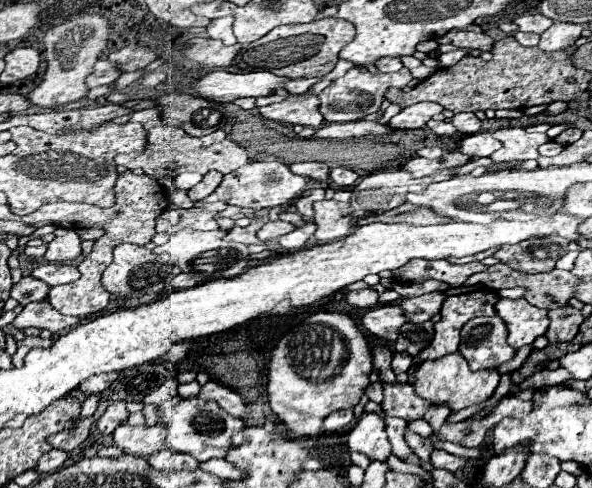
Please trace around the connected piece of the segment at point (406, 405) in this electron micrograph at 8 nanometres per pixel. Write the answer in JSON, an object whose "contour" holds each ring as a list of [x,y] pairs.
{"contour":[[[383,383],[383,389],[385,389],[385,399],[381,407],[385,409],[387,415],[401,417],[405,421],[419,419],[431,405],[425,399],[417,397],[413,385],[409,383]]]}

